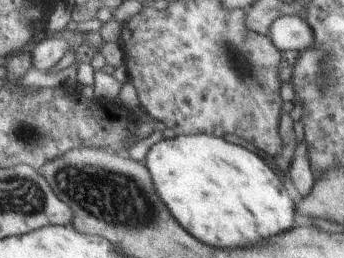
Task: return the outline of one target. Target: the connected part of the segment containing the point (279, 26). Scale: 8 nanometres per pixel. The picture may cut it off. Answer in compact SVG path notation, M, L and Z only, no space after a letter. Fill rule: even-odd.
M285 16L277 18L271 24L267 37L281 51L289 51L295 55L313 43L314 33L305 19Z

